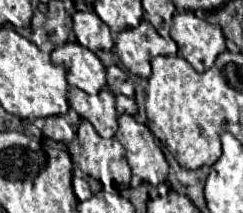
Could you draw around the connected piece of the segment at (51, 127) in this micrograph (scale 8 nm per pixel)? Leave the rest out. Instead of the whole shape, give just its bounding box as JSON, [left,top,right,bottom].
[42,116,76,144]

